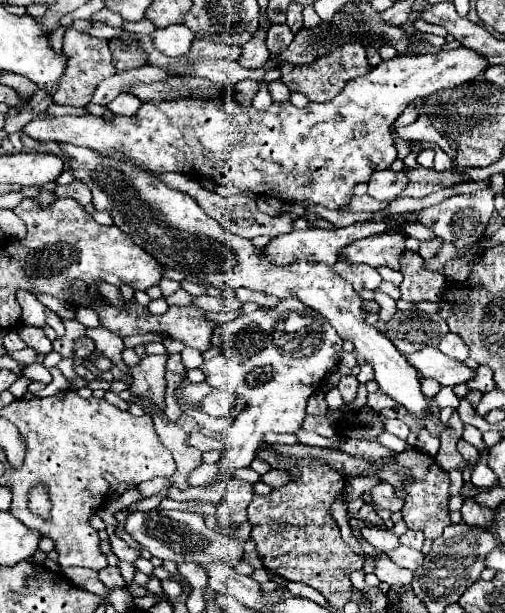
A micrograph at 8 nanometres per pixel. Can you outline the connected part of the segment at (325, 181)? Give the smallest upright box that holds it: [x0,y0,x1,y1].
[21,46,489,210]

